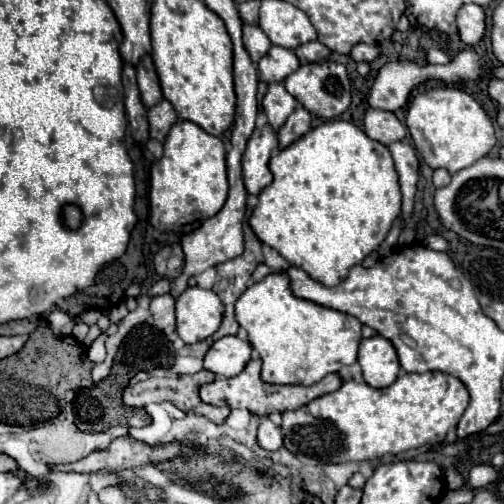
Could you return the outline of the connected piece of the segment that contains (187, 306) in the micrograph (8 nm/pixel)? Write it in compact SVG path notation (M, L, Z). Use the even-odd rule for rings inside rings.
M186 288L176 298L176 332L186 344L200 342L218 330L222 314L224 304L212 290Z

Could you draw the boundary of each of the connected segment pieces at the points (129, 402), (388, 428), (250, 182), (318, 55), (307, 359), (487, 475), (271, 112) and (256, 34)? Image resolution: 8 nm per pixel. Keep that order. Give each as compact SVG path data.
M156 368L150 378L140 380L140 382L136 382L136 384L128 384L128 386L124 388L124 392L122 392L122 402L124 402L126 406L132 406L132 408L144 408L144 406L150 404L150 402L164 402L164 400L168 400L168 402L172 402L176 408L180 408L182 412L194 412L194 414L200 414L200 416L210 418L210 420L216 422L216 424L222 424L222 422L226 420L226 416L228 416L230 410L228 410L228 408L218 408L218 406L204 404L204 402L200 400L200 396L198 396L198 388L200 388L202 384L206 384L206 382L212 382L212 380L214 380L214 374L208 372L208 370L200 370L200 372L196 372L194 376L184 376L184 378L182 378L182 376L172 376L166 368Z
M444 372L402 374L394 384L382 390L350 380L336 392L282 414L284 448L296 456L300 450L302 456L316 458L318 462L342 464L374 460L420 446L434 446L446 438L448 430L456 428L468 402L470 394L466 386L456 376Z
M268 124L264 128L256 128L250 136L246 152L242 156L242 176L248 194L260 194L266 186L272 184L268 160L276 146L276 132Z
M318 40L306 42L306 44L298 46L294 52L296 52L296 56L298 56L300 60L306 60L306 62L324 62L324 60L328 60L330 54L332 54L332 52L330 52L322 42L318 42Z
M270 274L250 286L235 304L238 324L248 332L248 342L260 354L262 380L266 384L302 384L320 382L340 366L356 362L362 340L362 324L350 314L300 300L290 292L284 274Z
M476 464L470 470L470 488L484 488L492 482L496 482L500 476L500 472L496 468L492 468L490 464Z
M270 84L262 100L262 110L268 116L268 124L274 130L278 130L286 122L286 116L290 116L290 112L294 112L296 106L298 102L294 102L294 98L286 92L282 84Z
M244 24L244 48L248 50L250 58L252 58L252 64L256 66L260 62L260 58L270 50L272 42L268 40L268 36L260 30L260 26L250 26L250 24Z

